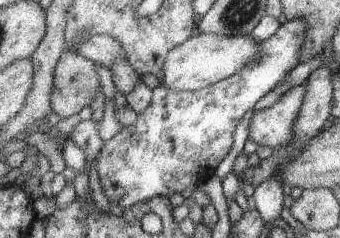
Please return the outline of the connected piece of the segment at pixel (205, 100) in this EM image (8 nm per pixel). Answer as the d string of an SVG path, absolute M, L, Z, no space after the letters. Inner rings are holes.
M303 18L287 20L273 36L261 41L261 54L259 58L255 58L255 62L249 62L239 74L217 84L201 90L181 92L160 85L155 87L151 106L144 113L138 114L139 118L134 124L123 127L115 138L104 142L98 154L97 171L101 188L109 202L121 206L126 212L140 202L157 197L170 198L177 192L187 190L189 186L197 187L200 182L215 174L217 166L233 148L233 134L241 118L249 110L253 110L261 98L276 89L285 80L285 76L299 64L307 30L308 26Z

